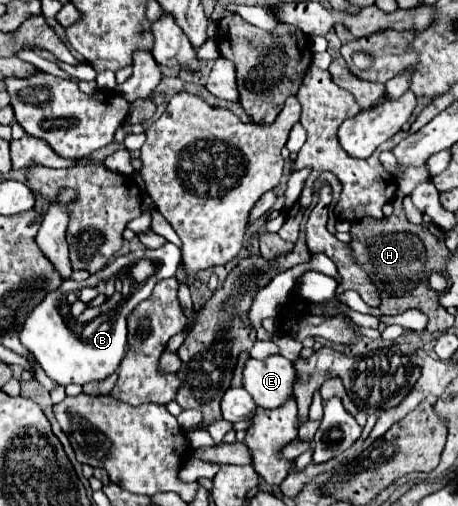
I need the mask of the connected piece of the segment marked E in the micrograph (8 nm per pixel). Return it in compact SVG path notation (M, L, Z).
M273 355L265 361L249 359L243 369L243 387L261 409L277 409L293 397L293 379L297 379L295 365Z

